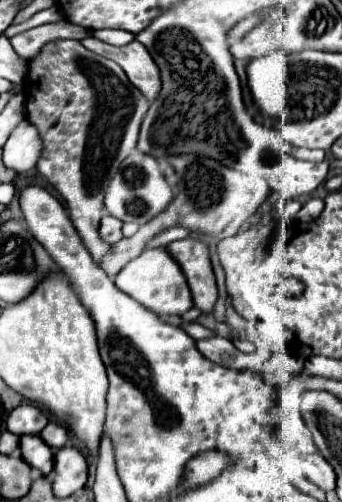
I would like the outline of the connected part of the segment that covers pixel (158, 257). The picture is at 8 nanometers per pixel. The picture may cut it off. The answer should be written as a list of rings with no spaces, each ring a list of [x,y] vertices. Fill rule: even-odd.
[[[166,248],[144,250],[138,258],[128,262],[122,268],[122,272],[116,276],[116,286],[122,292],[126,292],[128,296],[132,296],[136,302],[140,302],[142,306],[146,306],[148,310],[152,310],[154,314],[160,314],[160,316],[162,314],[182,316],[184,312],[188,312],[188,308],[194,306],[186,278],[182,274],[180,266],[166,252]]]

